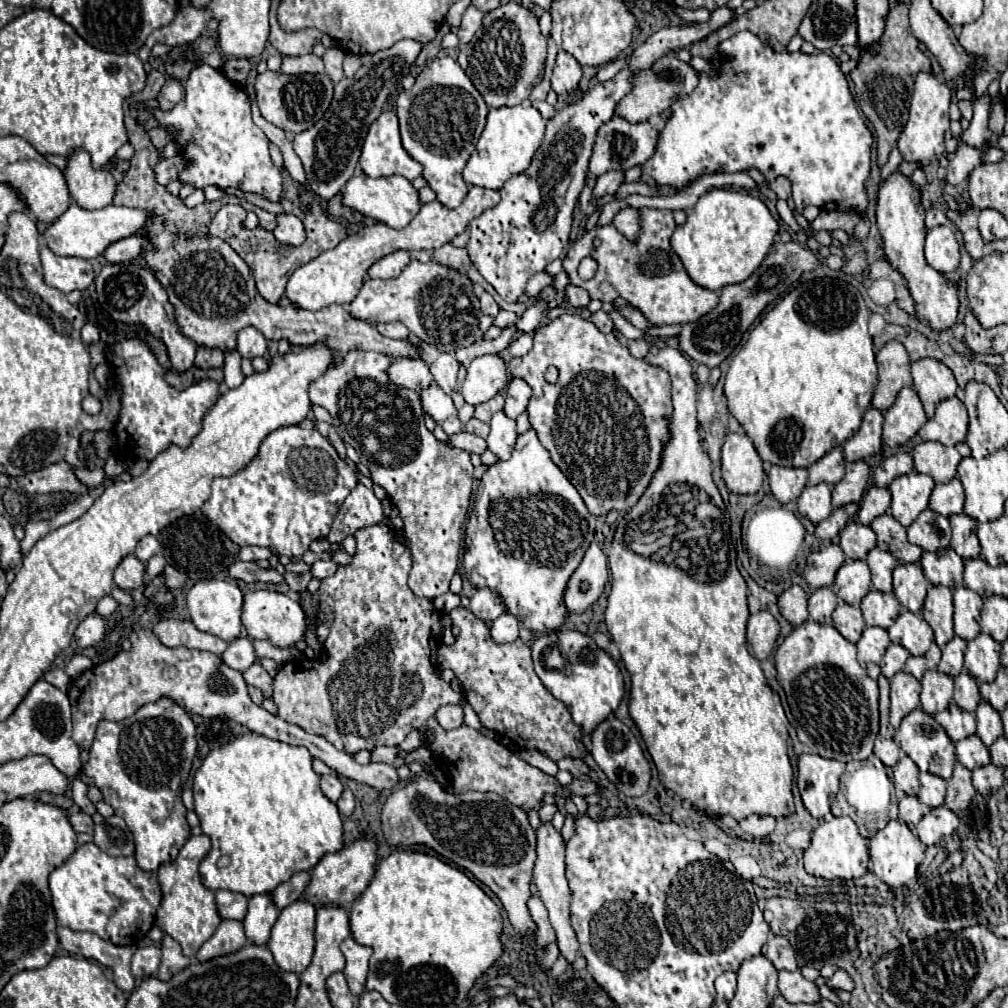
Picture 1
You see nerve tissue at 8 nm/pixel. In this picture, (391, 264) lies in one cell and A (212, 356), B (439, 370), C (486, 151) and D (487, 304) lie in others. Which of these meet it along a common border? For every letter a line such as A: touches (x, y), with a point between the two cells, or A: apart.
A: apart
B: apart
C: apart
D: apart

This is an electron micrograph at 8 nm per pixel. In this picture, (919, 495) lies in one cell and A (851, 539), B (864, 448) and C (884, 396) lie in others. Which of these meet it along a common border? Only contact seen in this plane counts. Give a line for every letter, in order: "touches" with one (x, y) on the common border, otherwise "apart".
A: apart
B: apart
C: apart

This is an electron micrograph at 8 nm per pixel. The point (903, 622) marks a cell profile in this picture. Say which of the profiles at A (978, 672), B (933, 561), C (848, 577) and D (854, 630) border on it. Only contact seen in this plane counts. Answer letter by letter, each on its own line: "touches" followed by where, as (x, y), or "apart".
A: apart
B: apart
C: apart
D: apart

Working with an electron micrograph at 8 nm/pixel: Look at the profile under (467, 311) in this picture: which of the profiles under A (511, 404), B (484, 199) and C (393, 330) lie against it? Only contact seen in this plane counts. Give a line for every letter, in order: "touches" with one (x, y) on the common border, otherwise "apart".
A: apart
B: touches (360, 288)
C: touches (394, 321)

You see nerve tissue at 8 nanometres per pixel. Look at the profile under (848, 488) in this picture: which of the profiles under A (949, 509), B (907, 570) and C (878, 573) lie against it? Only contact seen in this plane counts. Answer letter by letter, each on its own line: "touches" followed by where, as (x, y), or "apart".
A: apart
B: apart
C: apart

